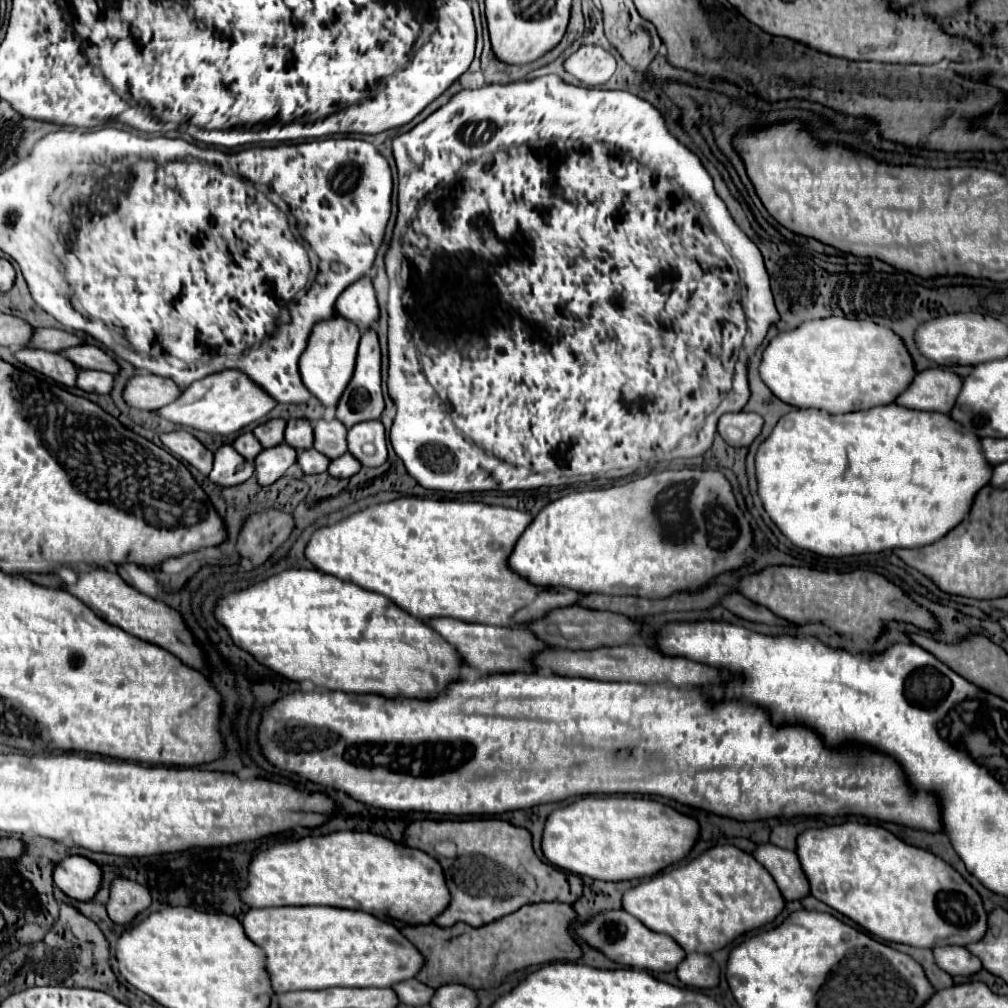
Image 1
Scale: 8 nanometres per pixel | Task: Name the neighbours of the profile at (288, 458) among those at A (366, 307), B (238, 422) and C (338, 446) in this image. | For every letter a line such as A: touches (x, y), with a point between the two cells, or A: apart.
A: apart
B: apart
C: apart

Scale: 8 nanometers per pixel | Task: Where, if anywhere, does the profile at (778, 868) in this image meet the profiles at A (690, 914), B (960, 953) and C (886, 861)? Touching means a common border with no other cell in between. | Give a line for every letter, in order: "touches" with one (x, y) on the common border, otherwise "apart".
A: touches (770, 875)
B: apart
C: touches (802, 870)

